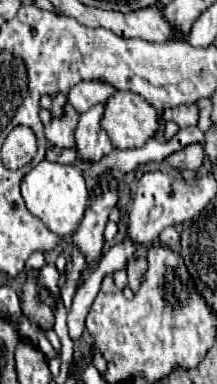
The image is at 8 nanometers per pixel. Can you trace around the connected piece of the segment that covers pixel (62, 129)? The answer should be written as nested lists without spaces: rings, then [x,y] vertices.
[[[66,103],[64,105],[64,115],[62,117],[52,117],[50,125],[44,127],[46,141],[54,147],[74,149],[76,147],[76,139],[74,139],[76,123],[78,123],[78,111],[70,103]]]

